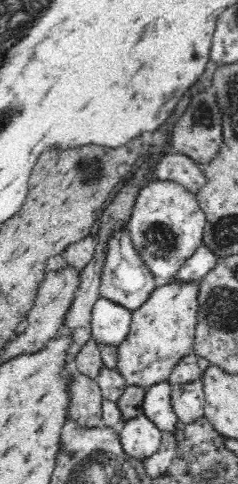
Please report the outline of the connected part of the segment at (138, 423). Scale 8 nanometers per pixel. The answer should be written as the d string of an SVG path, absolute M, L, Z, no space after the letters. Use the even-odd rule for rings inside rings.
M145 414L128 419L118 432L121 449L137 460L151 457L161 445L163 432Z

